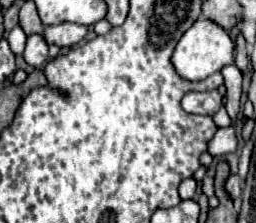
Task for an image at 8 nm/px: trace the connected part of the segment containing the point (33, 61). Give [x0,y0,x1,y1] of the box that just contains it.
[23,34,49,68]

